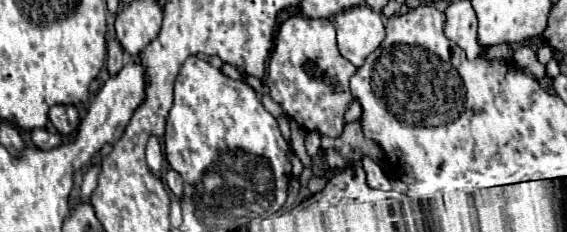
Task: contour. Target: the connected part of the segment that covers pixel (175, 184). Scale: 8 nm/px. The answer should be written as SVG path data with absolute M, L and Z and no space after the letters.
M168 170L166 176L164 176L164 180L170 186L170 190L180 198L182 196L182 178L180 178L180 174L176 174L174 170Z

